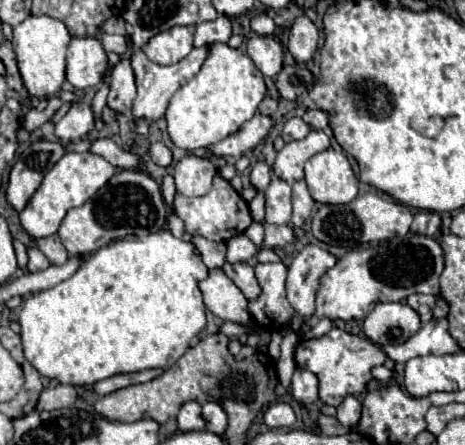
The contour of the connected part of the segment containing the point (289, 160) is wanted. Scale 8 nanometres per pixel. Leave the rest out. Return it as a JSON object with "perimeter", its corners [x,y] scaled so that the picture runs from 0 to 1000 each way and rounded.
{"perimeter":[[[671,290],[662,299],[662,308],[645,312],[645,317],[624,317],[615,321],[598,348],[594,348],[594,362],[585,371],[585,389],[602,402],[611,402],[619,416],[628,416],[632,407],[645,407],[654,402],[654,366],[710,330],[710,312],[697,294],[680,294]]]}

